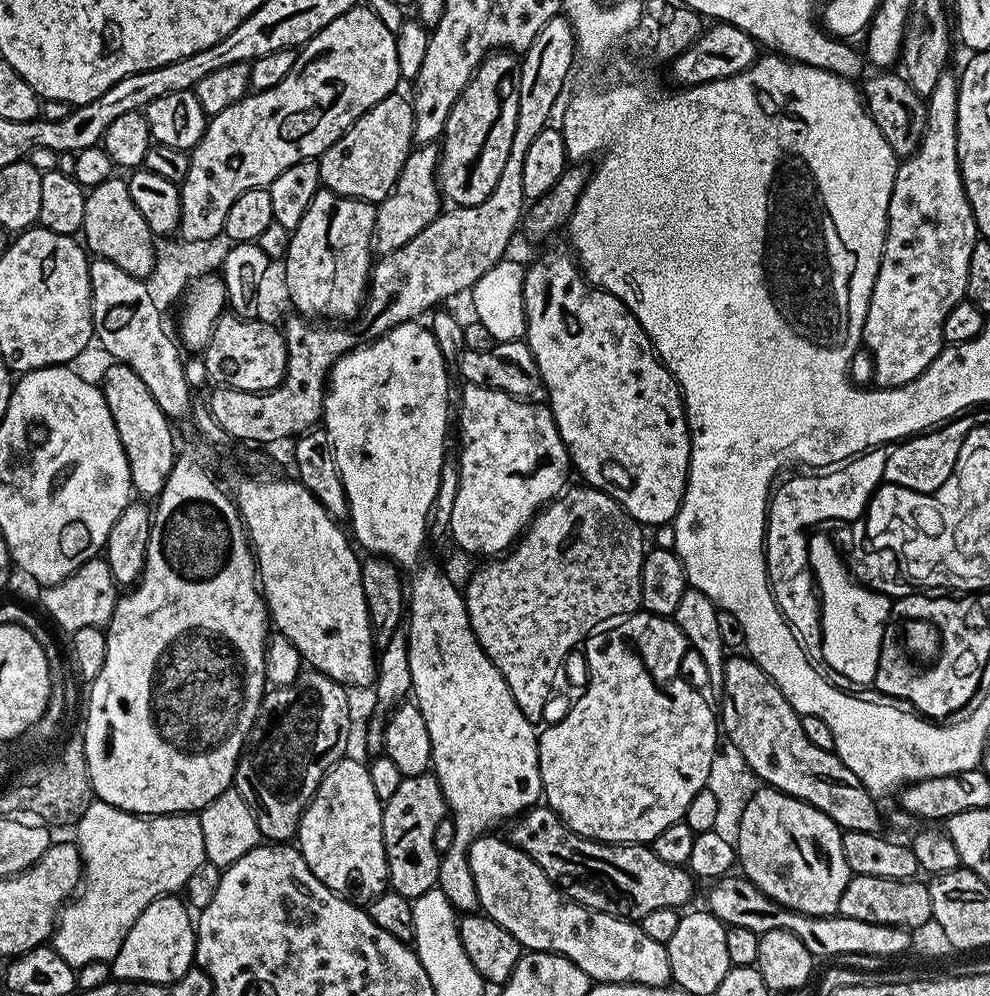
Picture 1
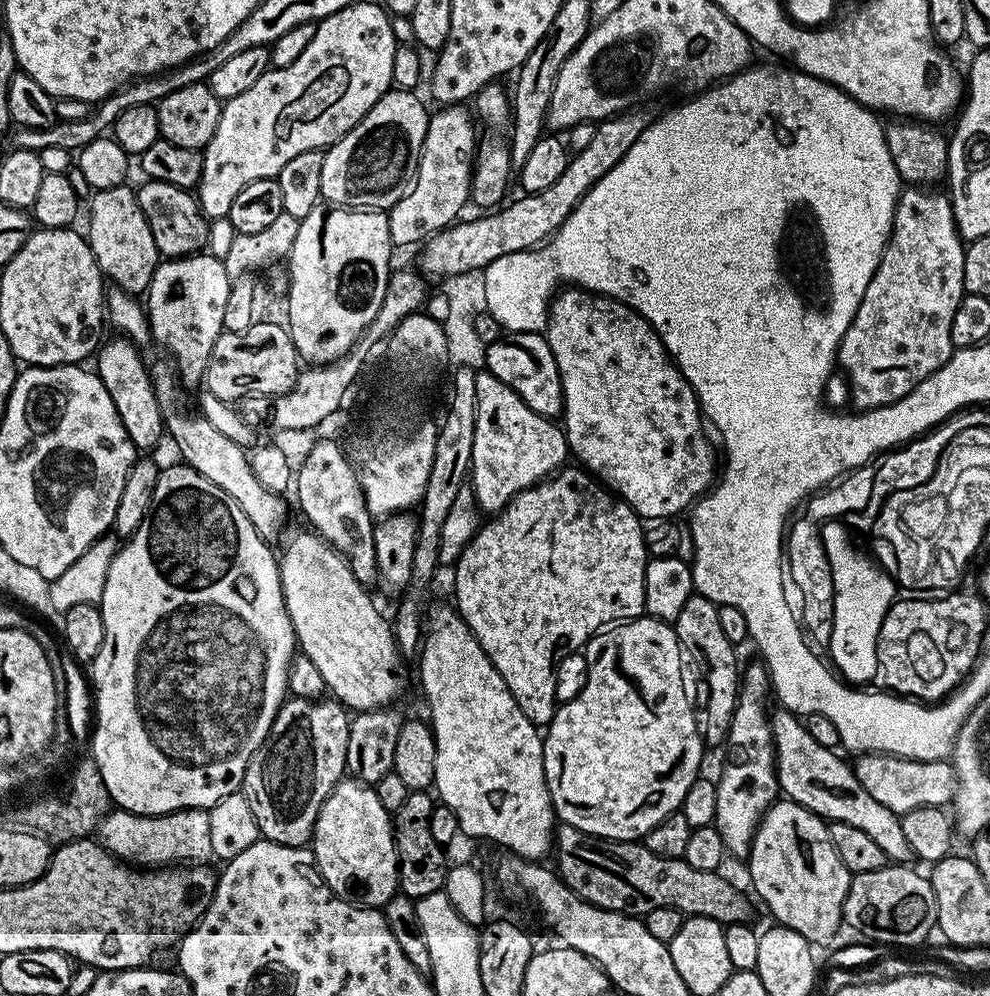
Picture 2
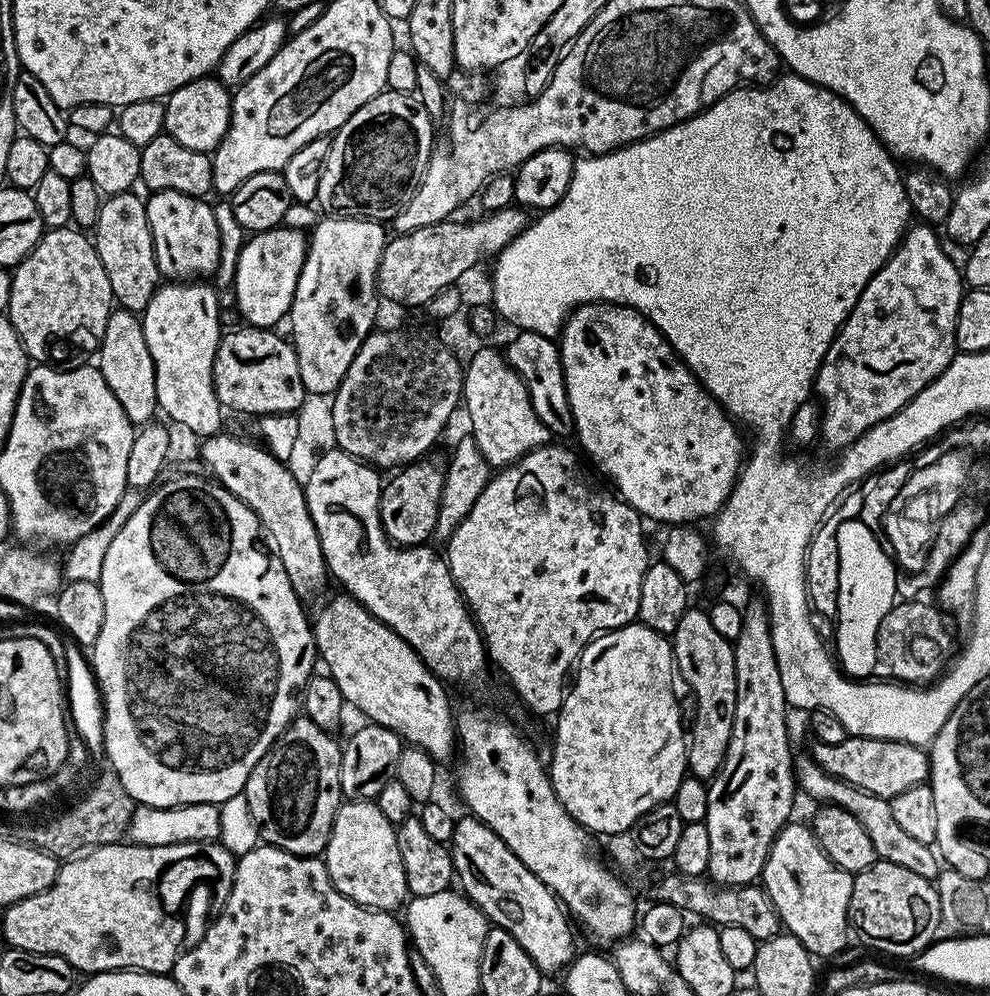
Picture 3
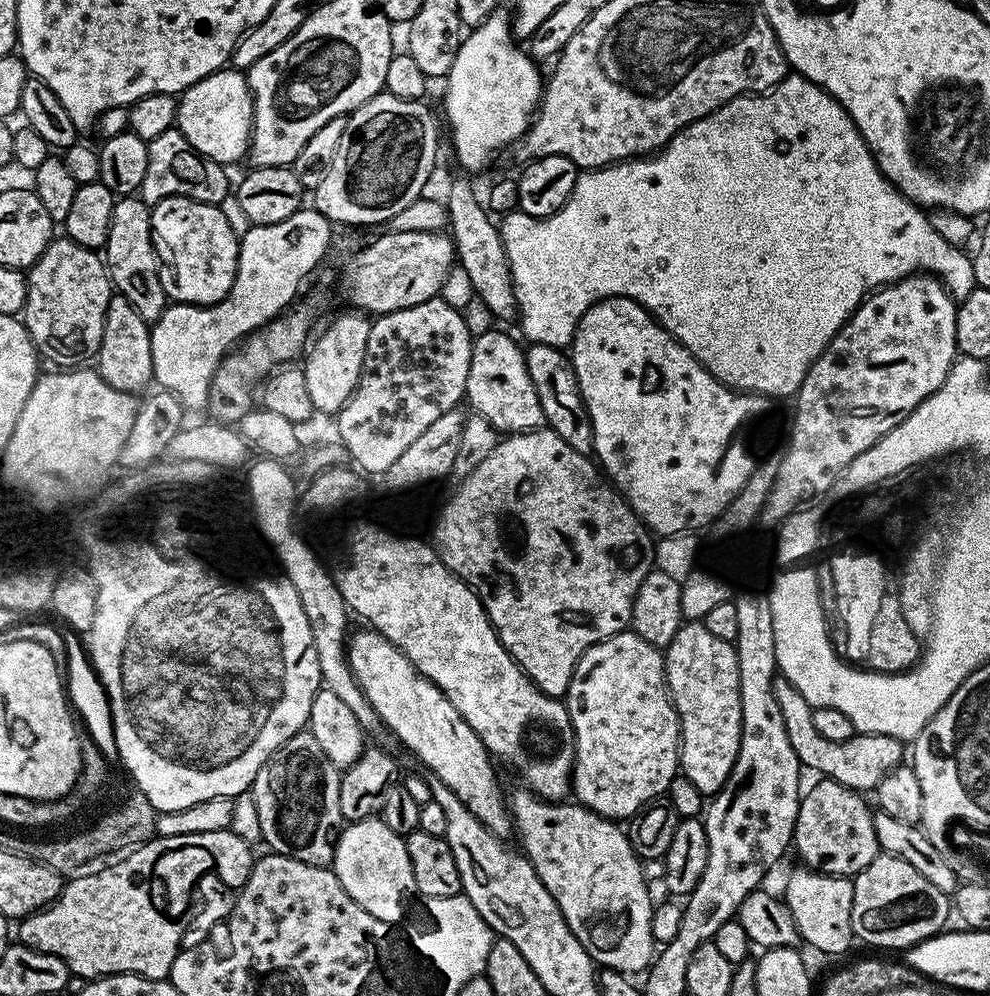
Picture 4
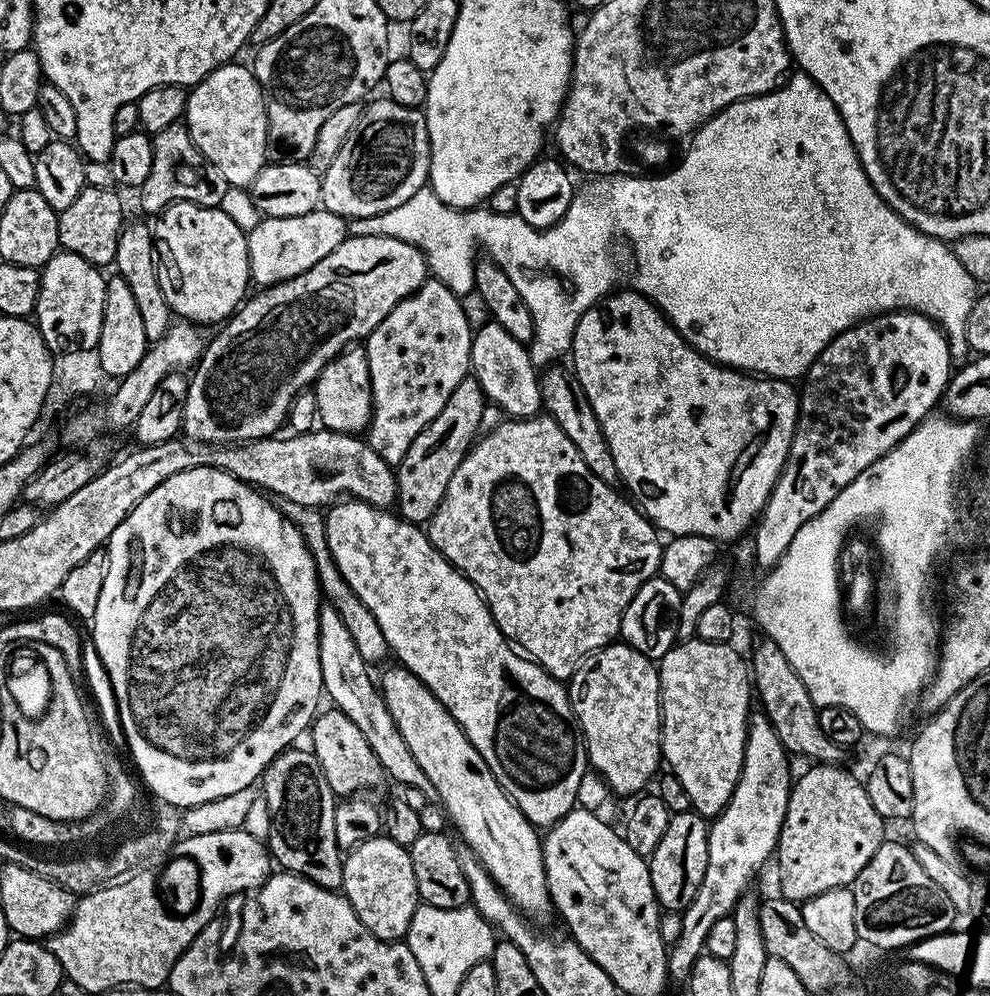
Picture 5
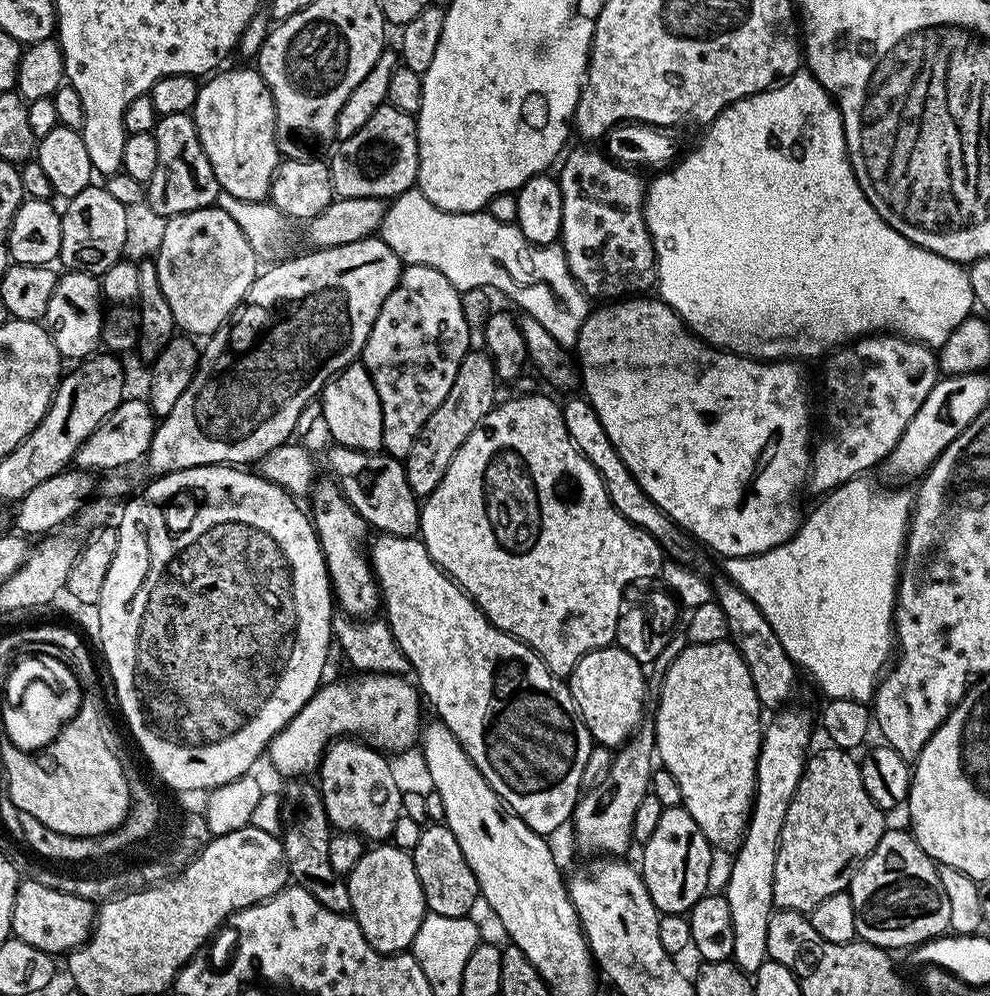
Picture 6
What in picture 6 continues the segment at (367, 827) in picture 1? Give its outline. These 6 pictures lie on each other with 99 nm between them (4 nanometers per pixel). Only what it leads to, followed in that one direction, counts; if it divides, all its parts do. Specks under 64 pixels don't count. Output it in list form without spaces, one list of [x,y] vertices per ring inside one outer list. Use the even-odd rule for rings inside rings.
[[[391,842],[369,847],[347,877],[352,903],[351,915],[362,930],[366,942],[385,954],[408,952],[426,915],[422,886],[414,870],[411,851],[398,848]]]

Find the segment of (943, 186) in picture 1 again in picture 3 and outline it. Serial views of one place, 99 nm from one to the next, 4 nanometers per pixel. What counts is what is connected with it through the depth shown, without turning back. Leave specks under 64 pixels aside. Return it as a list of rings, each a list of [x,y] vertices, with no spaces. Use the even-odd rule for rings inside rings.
[[[923,222],[913,223],[911,227],[909,227],[908,231],[904,234],[904,239],[900,241],[900,245],[898,245],[896,251],[893,252],[892,257],[876,271],[870,278],[870,282],[866,282],[866,286],[862,290],[858,302],[850,310],[850,314],[844,320],[843,326],[840,327],[840,331],[837,332],[836,337],[833,338],[832,345],[826,350],[824,361],[821,362],[820,368],[816,372],[814,392],[818,397],[823,413],[819,424],[819,435],[830,447],[836,448],[835,450],[849,448],[862,434],[866,434],[866,430],[870,430],[878,422],[882,422],[886,418],[898,414],[898,410],[905,408],[924,387],[928,384],[933,384],[934,381],[946,371],[949,364],[952,363],[954,357],[957,355],[956,319],[958,318],[960,303],[966,291],[966,281],[958,264],[955,264],[955,262],[944,253],[944,248],[940,245],[940,240],[936,237],[936,232],[937,229],[933,227],[933,225]]]

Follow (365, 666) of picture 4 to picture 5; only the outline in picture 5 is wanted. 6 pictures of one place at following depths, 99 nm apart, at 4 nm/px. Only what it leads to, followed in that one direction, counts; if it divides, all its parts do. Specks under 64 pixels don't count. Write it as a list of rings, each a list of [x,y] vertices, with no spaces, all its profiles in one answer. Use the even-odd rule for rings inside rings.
[[[403,666],[395,667],[386,669],[384,677],[379,677],[378,687],[398,730],[402,730],[402,738],[406,738],[406,746],[410,746],[410,754],[414,754],[418,766],[422,766],[422,771],[430,777],[434,790],[438,790],[440,804],[448,814],[451,827],[460,831],[460,836],[464,839],[461,841],[476,855],[496,887],[501,888],[518,911],[533,921],[553,915],[554,909],[544,869],[544,846],[537,825],[531,824],[522,814],[522,810],[518,810],[518,806],[505,794],[498,778],[494,778],[490,766],[486,766],[482,754],[474,750],[470,738],[466,738],[462,726],[454,722],[446,706],[442,706],[438,698],[434,698],[432,691],[412,671]]]

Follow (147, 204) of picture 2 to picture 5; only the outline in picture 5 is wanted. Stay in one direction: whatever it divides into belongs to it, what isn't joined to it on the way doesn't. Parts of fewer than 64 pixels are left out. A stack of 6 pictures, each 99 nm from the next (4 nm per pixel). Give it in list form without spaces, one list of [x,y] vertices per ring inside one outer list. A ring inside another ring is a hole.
[[[190,202],[172,204],[164,209],[157,220],[160,221],[154,224],[154,239],[158,257],[158,278],[162,294],[172,307],[173,313],[188,322],[200,322],[200,319],[208,324],[215,320],[227,321],[237,305],[245,299],[249,291],[247,288],[250,287],[246,233],[234,222],[230,222],[230,218],[221,208],[207,208]],[[200,300],[204,300],[204,309],[199,308]]]

